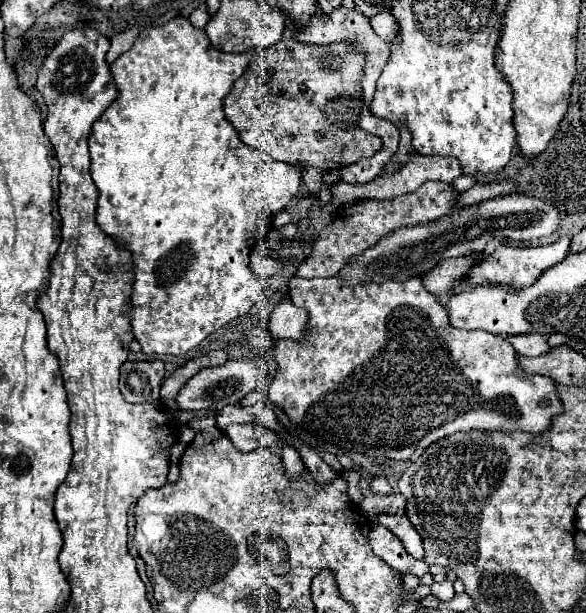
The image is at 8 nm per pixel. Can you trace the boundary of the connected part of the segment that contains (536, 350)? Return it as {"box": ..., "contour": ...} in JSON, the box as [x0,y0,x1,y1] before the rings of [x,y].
{"box":[507,334,549,356],"contour":[[[523,334],[523,336],[509,336],[507,338],[511,342],[511,346],[515,348],[517,354],[521,356],[541,356],[545,352],[549,352],[549,344],[547,344],[547,336],[539,336],[539,334]]]}

